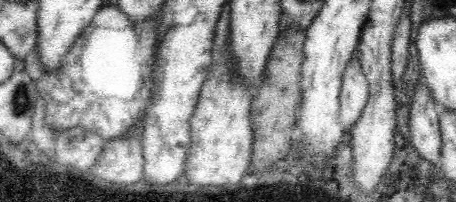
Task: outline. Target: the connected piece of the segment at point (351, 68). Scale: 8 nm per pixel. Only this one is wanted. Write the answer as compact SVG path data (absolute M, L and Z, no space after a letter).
M354 46L350 60L342 72L339 92L339 121L343 130L351 129L360 118L370 94L370 83L361 67L359 48Z

